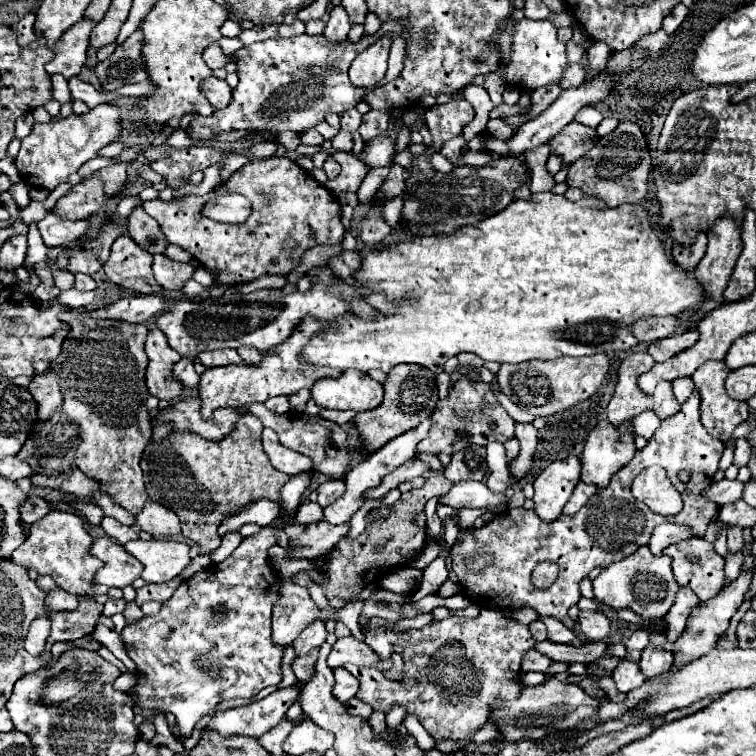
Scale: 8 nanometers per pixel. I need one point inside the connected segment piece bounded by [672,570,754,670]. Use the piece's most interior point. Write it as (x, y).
(708, 620)

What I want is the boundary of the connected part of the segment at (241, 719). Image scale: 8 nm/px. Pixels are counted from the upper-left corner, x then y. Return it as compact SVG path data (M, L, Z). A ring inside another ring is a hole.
M288 686L272 692L260 702L250 702L240 708L216 712L204 732L216 732L220 736L258 738L286 718L286 712L296 698L298 698L298 686Z

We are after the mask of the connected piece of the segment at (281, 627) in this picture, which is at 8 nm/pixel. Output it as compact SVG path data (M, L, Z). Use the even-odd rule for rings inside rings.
M284 582L272 608L272 640L278 646L292 644L312 620L338 620L334 610L320 608L308 594L308 588Z

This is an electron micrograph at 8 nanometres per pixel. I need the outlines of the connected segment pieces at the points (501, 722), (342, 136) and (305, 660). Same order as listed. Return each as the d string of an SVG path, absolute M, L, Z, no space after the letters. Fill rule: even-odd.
M556 678L544 680L544 684L534 688L522 688L520 696L512 700L512 704L492 704L492 720L496 722L500 734L508 742L516 742L520 738L538 740L544 736L550 736L554 732L564 732L568 728L574 728L580 724L582 718L592 718L598 710L600 700L590 698L586 692L582 692L574 684L562 684Z
M340 132L338 136L332 138L332 148L342 150L342 152L352 152L352 138L348 132Z
M318 648L310 650L310 652L308 652L306 656L302 656L302 658L294 658L292 670L294 670L294 674L296 674L296 678L298 678L300 682L308 682L308 680L312 678L316 660L318 660Z

